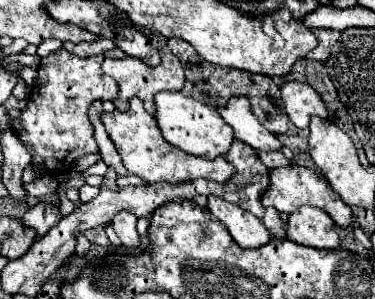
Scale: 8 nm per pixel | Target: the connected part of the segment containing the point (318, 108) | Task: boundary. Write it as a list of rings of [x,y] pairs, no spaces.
[[[286,81],[280,85],[280,91],[282,91],[282,103],[286,109],[286,115],[296,127],[300,129],[308,127],[310,115],[328,117],[328,109],[324,101],[308,83]]]

